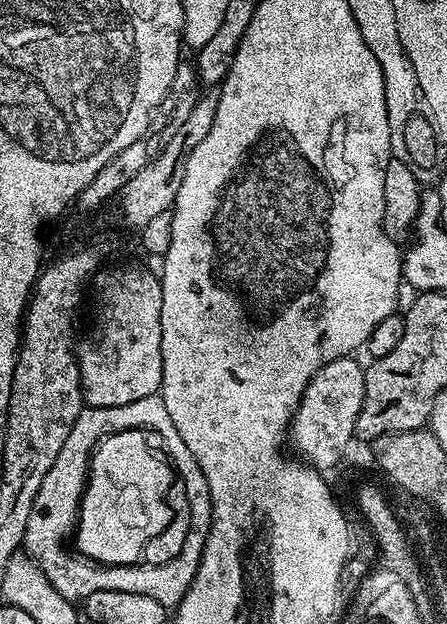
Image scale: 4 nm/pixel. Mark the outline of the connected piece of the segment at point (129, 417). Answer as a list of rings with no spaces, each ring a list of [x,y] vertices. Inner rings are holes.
[[[159,396],[135,400],[131,404],[123,404],[115,408],[85,408],[75,420],[71,428],[71,436],[67,436],[59,456],[55,456],[55,464],[46,477],[49,482],[43,482],[39,488],[39,496],[35,496],[35,504],[31,508],[31,516],[27,520],[27,532],[23,543],[29,558],[41,567],[43,573],[49,578],[50,583],[63,597],[70,600],[83,600],[91,596],[91,592],[106,590],[107,592],[139,592],[143,596],[151,596],[159,600],[166,608],[176,608],[183,600],[195,572],[199,568],[199,560],[203,556],[205,541],[209,535],[209,525],[213,519],[213,505],[209,499],[207,480],[187,444],[183,444],[183,436],[175,432],[175,424],[171,424],[171,416],[167,416],[167,408]],[[137,424],[149,424],[159,428],[165,436],[171,440],[171,454],[175,454],[175,460],[179,464],[179,472],[183,474],[185,492],[195,494],[195,516],[193,516],[193,528],[189,543],[183,544],[182,551],[174,559],[167,563],[151,566],[138,564],[136,566],[103,566],[100,562],[91,562],[71,548],[71,528],[73,528],[73,516],[77,498],[83,484],[83,468],[85,460],[91,450],[91,444],[103,434],[125,426],[137,426]]]

